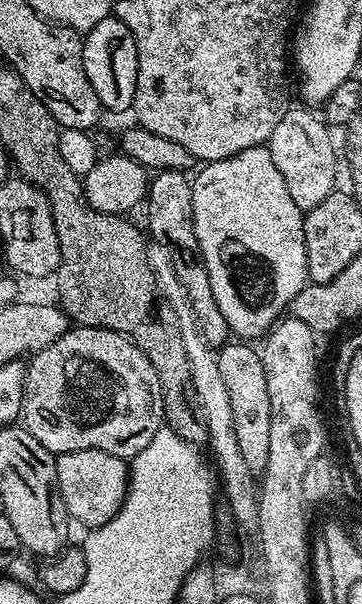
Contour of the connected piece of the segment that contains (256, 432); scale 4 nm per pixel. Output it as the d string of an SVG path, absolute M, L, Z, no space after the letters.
M228 342L218 349L217 366L228 391L229 407L233 410L233 431L237 433L237 446L245 457L245 466L253 474L262 473L269 458L269 386L265 386L265 366L262 355L247 342Z

